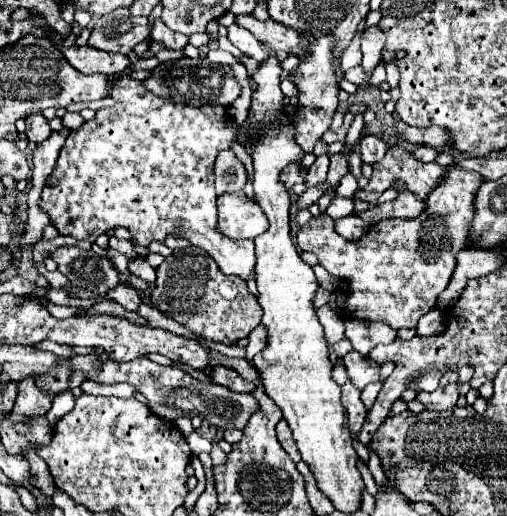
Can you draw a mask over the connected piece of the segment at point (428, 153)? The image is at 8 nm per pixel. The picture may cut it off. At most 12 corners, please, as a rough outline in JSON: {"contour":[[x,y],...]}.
{"contour":[[417,146],[413,158],[431,162],[437,156],[437,148]]}

